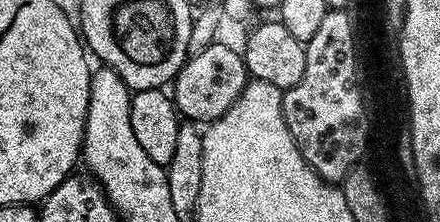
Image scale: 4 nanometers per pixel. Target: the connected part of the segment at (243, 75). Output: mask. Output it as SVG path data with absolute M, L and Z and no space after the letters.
M217 39L212 45L192 53L177 72L170 85L170 96L176 112L192 123L211 123L226 115L248 86L250 74L239 48L231 49Z

